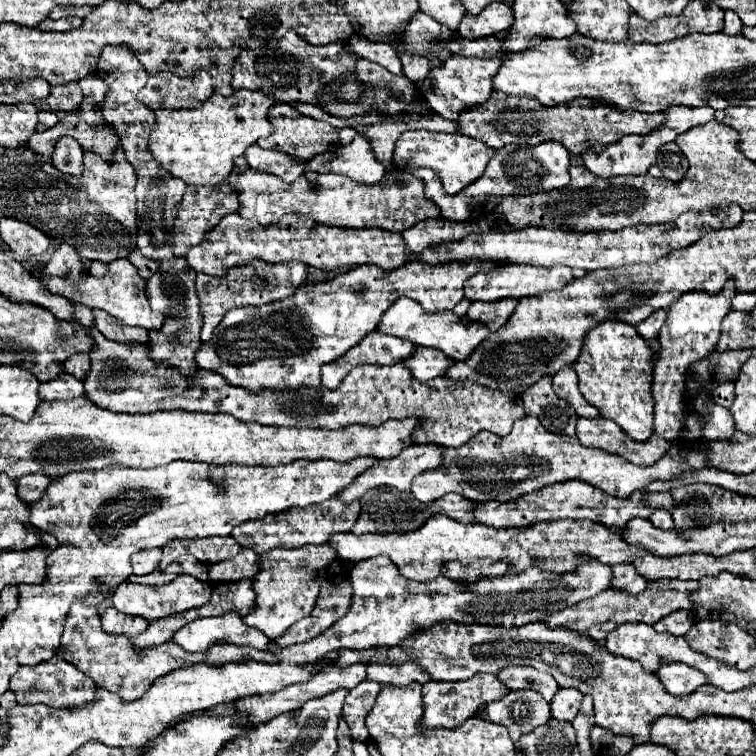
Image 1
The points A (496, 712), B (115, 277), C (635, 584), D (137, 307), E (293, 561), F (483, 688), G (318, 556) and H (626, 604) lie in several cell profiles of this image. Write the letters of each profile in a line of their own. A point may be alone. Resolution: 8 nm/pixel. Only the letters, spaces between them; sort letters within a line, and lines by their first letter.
A
B D
C
E G
F
H

